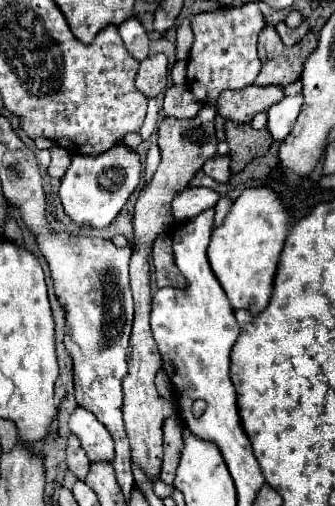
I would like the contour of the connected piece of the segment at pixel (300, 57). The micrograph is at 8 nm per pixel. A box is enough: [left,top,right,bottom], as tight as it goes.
[256,25,316,87]

